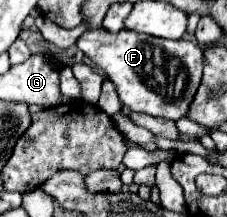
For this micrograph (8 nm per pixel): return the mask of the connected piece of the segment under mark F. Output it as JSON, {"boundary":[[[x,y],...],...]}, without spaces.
{"boundary":[[[100,26],[84,32],[76,46],[116,86],[122,104],[126,104],[132,112],[144,112],[170,120],[186,116],[188,104],[192,102],[202,78],[202,50],[198,42],[186,38],[156,38],[126,28],[120,32],[108,32]]]}

